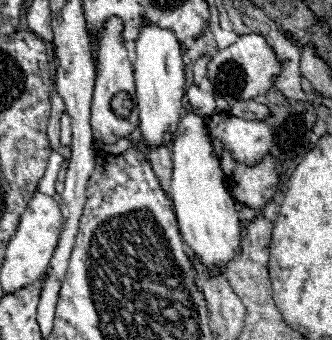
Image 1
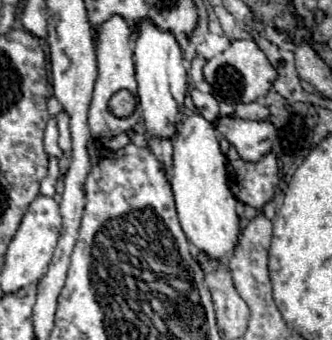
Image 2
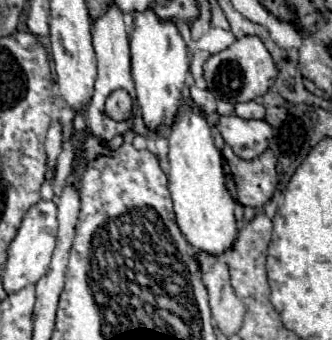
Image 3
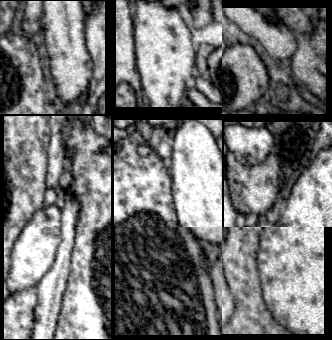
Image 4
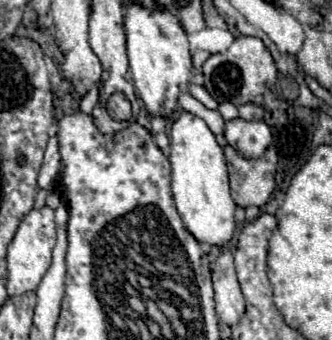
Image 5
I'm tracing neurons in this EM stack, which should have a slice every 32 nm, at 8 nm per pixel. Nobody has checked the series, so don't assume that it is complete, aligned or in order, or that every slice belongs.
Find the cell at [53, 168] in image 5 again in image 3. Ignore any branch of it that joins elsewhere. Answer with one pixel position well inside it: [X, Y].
[53, 146]

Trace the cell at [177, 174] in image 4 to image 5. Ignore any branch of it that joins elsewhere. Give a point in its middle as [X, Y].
[201, 189]

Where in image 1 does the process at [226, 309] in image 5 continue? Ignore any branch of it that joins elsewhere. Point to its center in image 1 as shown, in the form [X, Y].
[227, 310]

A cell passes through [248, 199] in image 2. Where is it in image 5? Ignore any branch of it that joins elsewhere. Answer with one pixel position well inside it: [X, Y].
[252, 181]

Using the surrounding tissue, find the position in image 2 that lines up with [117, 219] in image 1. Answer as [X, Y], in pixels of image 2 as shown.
[119, 219]

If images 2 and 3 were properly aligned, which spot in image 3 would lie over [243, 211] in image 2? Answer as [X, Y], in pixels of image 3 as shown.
[243, 213]

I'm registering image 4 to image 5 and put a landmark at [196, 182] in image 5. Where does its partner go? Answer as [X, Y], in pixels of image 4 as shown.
[196, 188]

